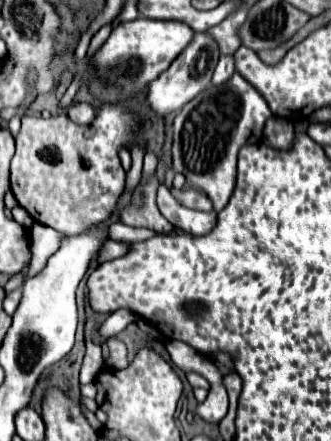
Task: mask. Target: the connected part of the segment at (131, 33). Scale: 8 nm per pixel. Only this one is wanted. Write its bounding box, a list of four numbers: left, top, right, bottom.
[92,17,194,103]

